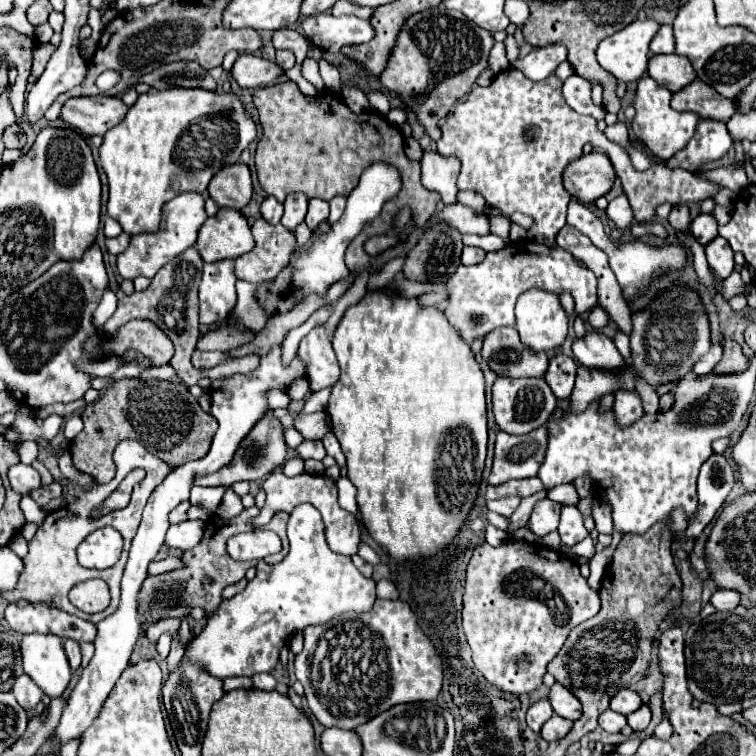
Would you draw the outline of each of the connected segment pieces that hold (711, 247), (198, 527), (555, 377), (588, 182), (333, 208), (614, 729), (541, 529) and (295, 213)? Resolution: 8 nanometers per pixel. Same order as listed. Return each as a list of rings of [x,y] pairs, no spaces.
[[[716,237],[706,245],[706,259],[718,281],[724,281],[734,271],[734,251],[722,237]]]
[[[184,521],[178,525],[170,525],[164,545],[168,549],[180,549],[184,553],[186,549],[196,547],[200,543],[202,535],[204,535],[204,523],[202,521]]]
[[[558,353],[550,359],[550,367],[546,371],[546,383],[550,385],[552,393],[556,399],[568,399],[572,389],[574,389],[574,379],[576,379],[576,361]]]
[[[588,153],[578,157],[564,169],[564,187],[568,193],[582,201],[594,203],[606,195],[614,185],[614,165],[604,153]]]
[[[336,197],[330,201],[330,217],[328,217],[328,223],[336,223],[342,213],[344,213],[344,207],[346,207],[346,199],[344,197]]]
[[[606,709],[606,711],[600,715],[598,723],[600,723],[600,727],[602,727],[604,731],[608,731],[608,733],[618,733],[622,727],[626,727],[626,717],[620,715],[620,713],[614,713],[614,711],[610,711],[610,709]]]
[[[550,499],[538,501],[534,505],[534,511],[532,511],[530,521],[528,521],[532,533],[542,537],[542,535],[548,535],[550,531],[554,531],[558,527],[558,521],[560,521],[560,509],[562,509],[562,505],[554,503]]]
[[[290,193],[290,195],[284,199],[282,225],[292,231],[298,223],[304,221],[304,217],[306,217],[306,207],[308,207],[308,197],[306,197],[304,193]]]

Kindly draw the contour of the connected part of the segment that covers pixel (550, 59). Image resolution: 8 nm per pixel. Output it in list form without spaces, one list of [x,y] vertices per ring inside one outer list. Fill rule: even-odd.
[[[552,43],[544,47],[534,47],[524,59],[512,63],[512,67],[524,71],[524,75],[528,75],[534,81],[540,81],[548,77],[548,73],[552,73],[562,61],[566,61],[564,45]]]

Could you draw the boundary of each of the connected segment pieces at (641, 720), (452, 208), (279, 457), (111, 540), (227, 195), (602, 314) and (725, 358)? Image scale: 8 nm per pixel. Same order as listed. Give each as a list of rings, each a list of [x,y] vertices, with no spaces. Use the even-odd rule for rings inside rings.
[[[642,705],[638,711],[628,715],[628,725],[632,727],[634,733],[644,731],[648,727],[648,723],[650,723],[650,709],[648,709],[648,705]]]
[[[462,203],[446,205],[444,211],[436,213],[428,225],[446,221],[448,225],[456,227],[460,233],[474,233],[474,235],[488,235],[490,233],[490,217],[486,213],[478,213]]]
[[[268,411],[266,417],[262,421],[258,421],[258,425],[240,443],[240,449],[236,451],[234,459],[224,469],[220,469],[220,473],[196,477],[194,485],[230,487],[236,481],[258,481],[258,479],[264,479],[268,473],[272,473],[276,467],[280,467],[284,463],[284,459],[286,459],[286,443],[284,443],[284,435],[282,435],[282,425],[278,419],[272,417],[272,411]]]
[[[104,527],[89,534],[88,539],[80,543],[77,558],[85,568],[106,569],[120,559],[120,545],[120,533],[112,527]]]
[[[238,161],[220,169],[220,173],[212,177],[208,193],[220,207],[230,207],[240,211],[252,197],[252,179],[248,165]]]
[[[594,305],[592,311],[590,311],[590,315],[588,315],[588,325],[590,325],[592,329],[600,331],[600,329],[606,327],[606,323],[608,323],[608,313],[606,313],[600,305]]]
[[[734,339],[722,341],[722,359],[712,369],[714,375],[730,375],[730,373],[742,373],[748,369],[748,357],[742,353],[742,347]]]

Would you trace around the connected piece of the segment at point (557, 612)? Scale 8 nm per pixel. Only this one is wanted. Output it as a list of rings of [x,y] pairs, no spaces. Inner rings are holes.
[[[508,541],[504,545],[490,547],[488,543],[482,543],[474,549],[466,569],[462,629],[468,645],[472,647],[474,665],[492,685],[514,695],[530,693],[542,685],[546,665],[558,655],[572,627],[594,617],[598,609],[598,593],[588,587],[586,579],[578,571],[578,563],[560,553],[548,551],[542,545]]]

